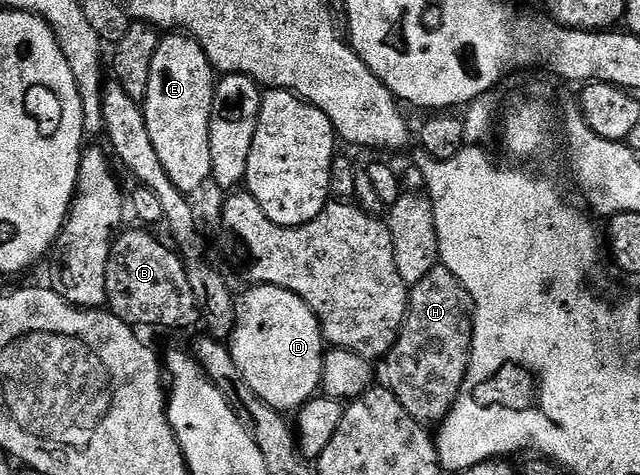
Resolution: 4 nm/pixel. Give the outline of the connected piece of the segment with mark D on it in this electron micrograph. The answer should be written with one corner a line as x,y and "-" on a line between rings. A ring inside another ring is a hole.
277,285
251,286
253,289
243,298
239,298
236,307
236,325
232,328
230,348
232,358
238,371
246,379
246,383
270,407
281,411
299,410
301,405
311,401
321,392
322,367
326,342
320,330
320,321
314,311
294,291
283,289

